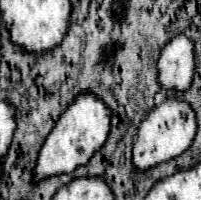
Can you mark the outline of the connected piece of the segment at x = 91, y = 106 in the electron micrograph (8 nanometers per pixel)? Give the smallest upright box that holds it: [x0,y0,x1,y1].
[32,94,110,182]

